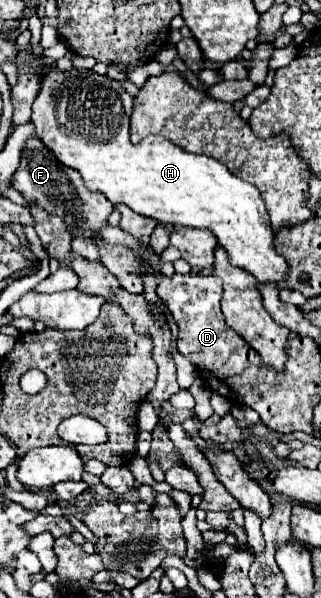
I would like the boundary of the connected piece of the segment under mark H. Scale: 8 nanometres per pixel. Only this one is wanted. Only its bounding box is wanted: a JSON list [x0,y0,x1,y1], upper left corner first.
[32,66,288,284]

